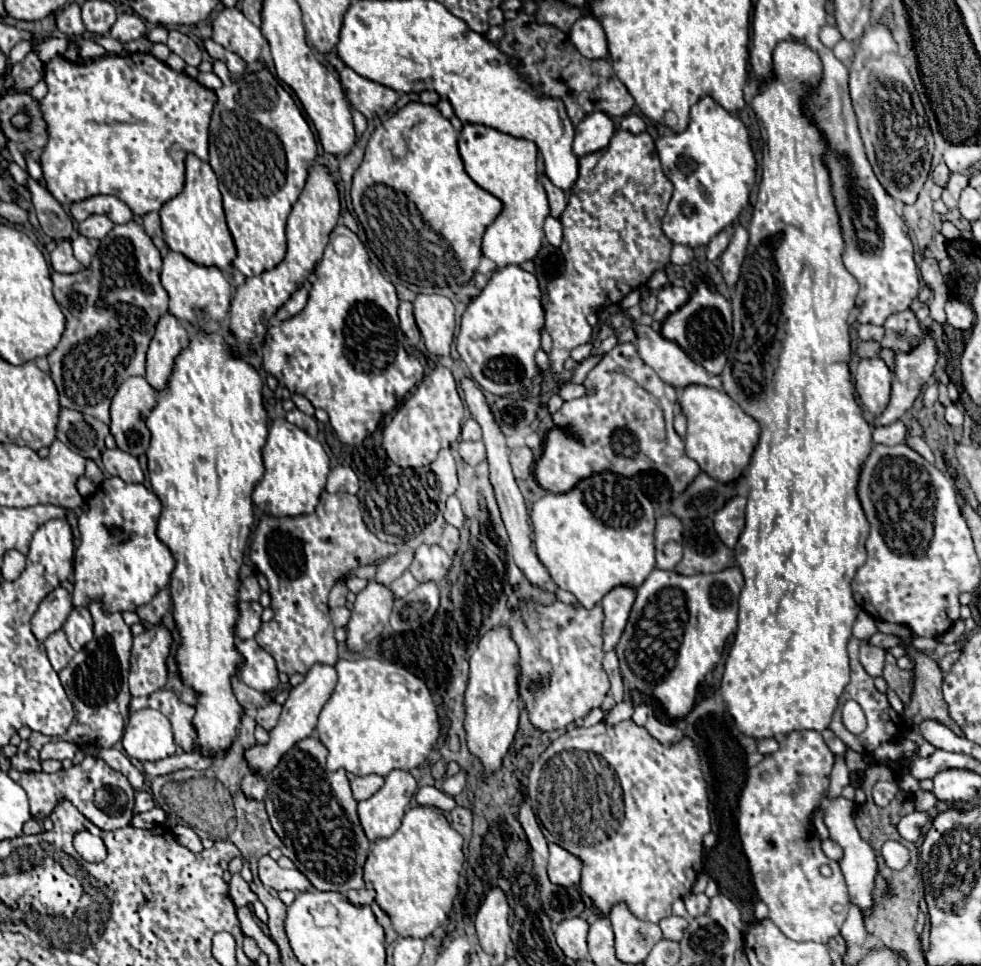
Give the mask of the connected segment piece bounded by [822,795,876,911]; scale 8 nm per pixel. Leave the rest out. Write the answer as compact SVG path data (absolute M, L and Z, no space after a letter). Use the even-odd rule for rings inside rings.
M824 795L822 809L824 809L824 823L830 829L830 839L834 839L844 849L844 857L840 861L840 867L842 867L842 873L844 873L846 883L848 883L850 899L862 911L866 911L872 907L872 885L874 885L874 877L876 877L876 855L874 855L874 849L866 841L862 841L862 837L854 825L856 805L846 801L844 797L838 797L832 801L832 799L828 799L828 795Z

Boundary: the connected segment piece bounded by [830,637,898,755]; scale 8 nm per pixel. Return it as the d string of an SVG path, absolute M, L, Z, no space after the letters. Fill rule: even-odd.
M852 637L852 639L848 641L848 655L850 655L850 669L852 669L852 673L850 673L850 683L848 683L848 687L844 689L844 693L842 693L842 697L840 697L840 701L838 701L838 707L836 707L836 711L834 711L830 729L846 743L846 747L850 747L850 749L854 749L854 751L858 751L858 753L862 753L862 755L870 755L870 753L874 753L882 743L890 741L892 735L896 735L896 725L890 721L890 715L898 715L898 713L896 713L896 711L892 709L892 705L888 703L886 693L880 693L880 691L876 689L874 677L870 677L870 675L864 671L862 663L858 661L858 647L860 647L860 639ZM848 699L854 699L856 703L860 703L862 711L866 713L868 727L866 727L866 731L864 731L862 735L852 735L852 733L844 727L844 723L842 723L842 717L840 717L840 715L842 715L842 707L844 707L844 703L846 703Z

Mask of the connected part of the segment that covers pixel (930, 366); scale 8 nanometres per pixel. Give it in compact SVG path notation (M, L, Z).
M930 333L926 341L914 353L898 353L896 355L896 369L892 379L892 393L890 403L880 415L874 415L872 425L892 425L898 421L906 411L912 409L916 397L920 395L924 383L932 377L936 365L936 341Z

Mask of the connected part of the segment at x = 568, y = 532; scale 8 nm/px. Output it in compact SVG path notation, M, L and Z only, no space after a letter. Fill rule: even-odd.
M600 473L582 479L568 493L546 493L532 505L530 511L534 529L534 547L542 565L548 569L552 581L570 591L586 609L592 609L616 585L642 585L654 569L654 509L646 495L632 483L632 479Z

